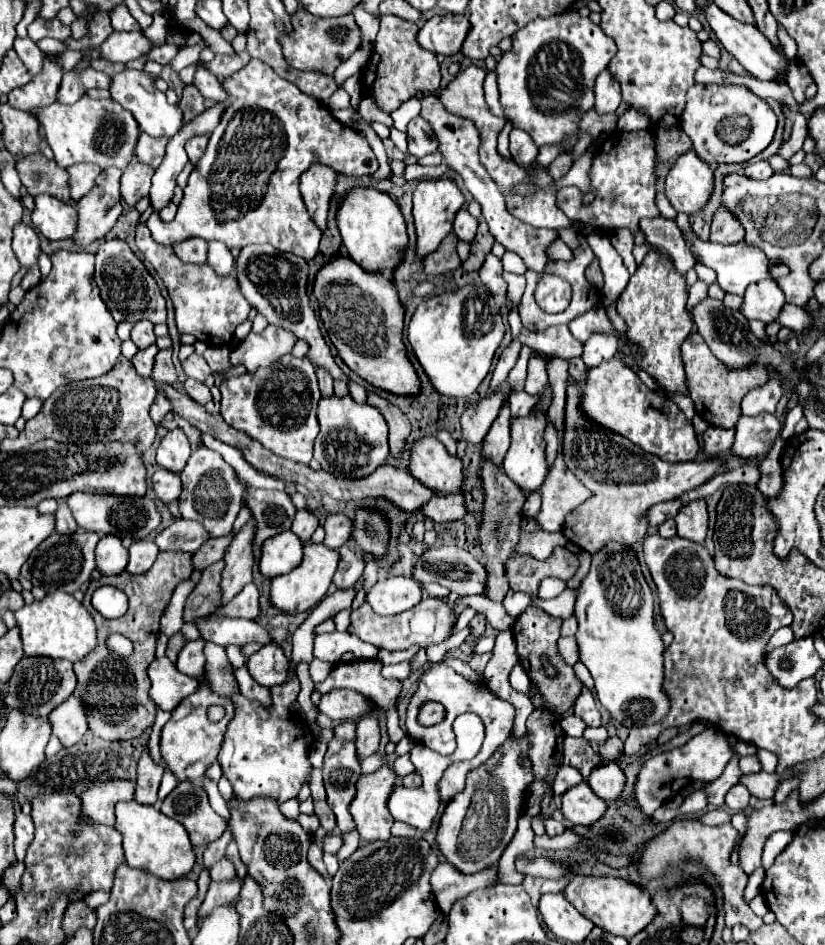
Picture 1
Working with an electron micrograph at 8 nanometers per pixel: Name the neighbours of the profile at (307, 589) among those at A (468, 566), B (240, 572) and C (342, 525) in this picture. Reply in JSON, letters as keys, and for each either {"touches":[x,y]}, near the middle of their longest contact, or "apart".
{"A":"apart","B":"apart","C":{"touches":[329,547]}}

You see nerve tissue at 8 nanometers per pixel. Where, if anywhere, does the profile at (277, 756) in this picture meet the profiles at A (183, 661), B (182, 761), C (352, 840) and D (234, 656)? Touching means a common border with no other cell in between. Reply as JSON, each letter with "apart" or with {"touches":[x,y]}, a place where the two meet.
{"A":{"touches":[204,656]},"B":{"touches":[232,704]},"C":"apart","D":{"touches":[228,659]}}

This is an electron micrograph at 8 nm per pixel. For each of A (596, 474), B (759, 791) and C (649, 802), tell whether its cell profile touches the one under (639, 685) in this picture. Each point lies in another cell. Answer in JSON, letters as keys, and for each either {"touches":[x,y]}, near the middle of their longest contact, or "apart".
{"A":{"touches":[612,540]},"B":"apart","C":"apart"}

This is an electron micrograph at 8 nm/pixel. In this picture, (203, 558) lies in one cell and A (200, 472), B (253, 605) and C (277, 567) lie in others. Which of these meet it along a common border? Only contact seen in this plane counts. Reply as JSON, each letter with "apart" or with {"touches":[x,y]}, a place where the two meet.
{"A":{"touches":[223,536]},"B":"apart","C":"apart"}

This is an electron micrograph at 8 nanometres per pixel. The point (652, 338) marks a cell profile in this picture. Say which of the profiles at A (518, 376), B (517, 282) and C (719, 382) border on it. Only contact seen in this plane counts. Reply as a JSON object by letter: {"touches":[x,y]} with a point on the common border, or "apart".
{"A":"apart","B":"apart","C":{"touches":[683,363]}}

